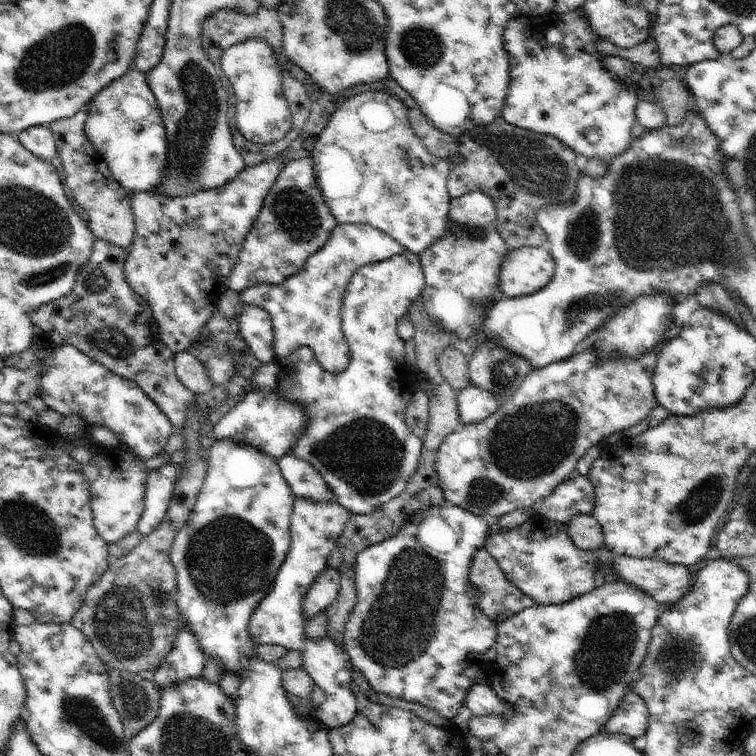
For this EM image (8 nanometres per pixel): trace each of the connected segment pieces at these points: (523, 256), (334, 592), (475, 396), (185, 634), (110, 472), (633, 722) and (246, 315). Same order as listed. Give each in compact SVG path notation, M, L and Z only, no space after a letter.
M547 245L514 248L500 264L498 288L506 298L528 297L552 280L555 268L555 260Z
M326 566L322 574L314 580L314 584L304 596L302 610L306 622L314 618L320 612L325 611L334 599L338 596L340 590L340 573L336 568Z
M468 385L458 394L458 414L461 424L474 424L486 420L494 414L499 402L486 390Z
M181 623L176 632L174 649L168 652L162 664L152 673L153 679L161 688L174 688L174 684L184 680L200 678L207 659L194 632Z
M90 446L89 449L92 454L92 464L100 468L100 474L90 485L90 506L93 510L94 526L102 540L109 545L136 530L144 510L149 469L142 461L128 453L124 446L119 448Z
M629 688L602 731L636 740L646 734L649 716L644 700Z
M244 305L242 313L234 321L234 327L248 345L250 353L261 363L276 359L272 319L262 308Z

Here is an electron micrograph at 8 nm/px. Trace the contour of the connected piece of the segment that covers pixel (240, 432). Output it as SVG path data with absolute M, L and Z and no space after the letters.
M250 390L244 400L232 405L212 428L216 440L232 440L238 444L250 444L260 452L280 460L290 452L302 432L306 432L306 410L300 404L282 400L276 391L258 392Z

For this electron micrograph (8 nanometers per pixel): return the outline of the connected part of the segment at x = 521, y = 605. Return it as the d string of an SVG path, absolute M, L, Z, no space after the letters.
M484 547L474 554L468 578L478 592L478 608L494 624L506 622L518 612L536 605L535 600L506 580L506 575Z

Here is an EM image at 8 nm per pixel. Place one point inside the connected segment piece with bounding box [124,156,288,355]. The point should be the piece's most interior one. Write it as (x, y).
(184, 249)

